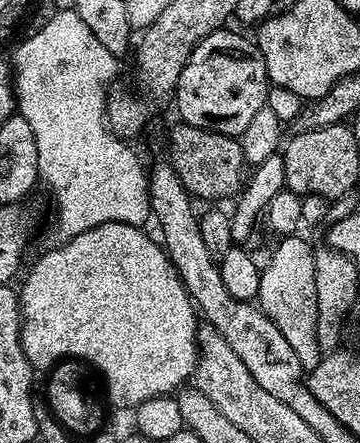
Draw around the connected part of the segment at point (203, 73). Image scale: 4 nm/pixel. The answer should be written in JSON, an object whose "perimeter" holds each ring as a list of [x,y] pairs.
{"perimeter":[[[227,30],[209,33],[209,37],[193,49],[189,61],[185,61],[185,69],[181,69],[173,104],[184,123],[213,133],[241,137],[245,129],[249,129],[249,121],[267,105],[269,80],[258,46],[245,36]]]}

